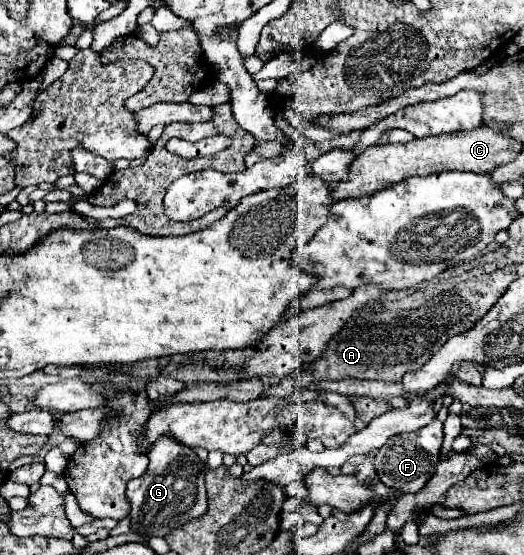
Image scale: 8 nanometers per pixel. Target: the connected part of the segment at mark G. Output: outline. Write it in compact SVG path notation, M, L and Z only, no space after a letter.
M158 438L156 446L148 452L148 468L140 478L134 478L126 486L126 496L130 502L130 530L142 534L144 538L166 536L174 528L200 518L208 510L206 486L204 486L204 462L178 442L168 438Z

